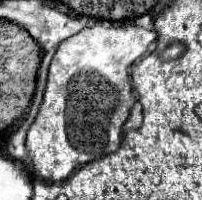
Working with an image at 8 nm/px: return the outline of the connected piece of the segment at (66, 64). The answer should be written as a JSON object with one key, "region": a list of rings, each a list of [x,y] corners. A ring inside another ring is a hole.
{"region":[[[110,21],[88,25],[62,41],[50,63],[42,107],[26,135],[26,151],[32,159],[34,175],[46,181],[64,181],[80,165],[120,147],[122,125],[134,105],[128,69],[154,41],[154,31]]]}

